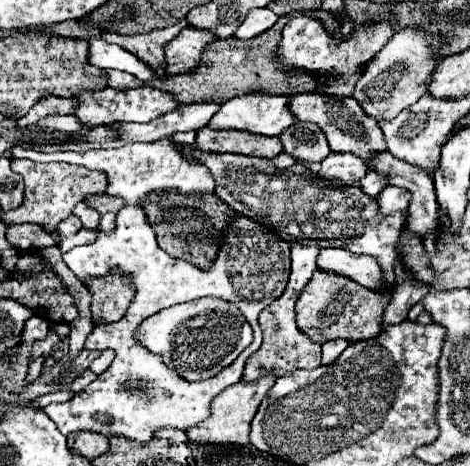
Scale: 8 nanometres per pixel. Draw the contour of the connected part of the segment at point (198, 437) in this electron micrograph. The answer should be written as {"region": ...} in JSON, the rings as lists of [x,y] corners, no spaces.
{"region":[[[263,374],[263,378],[259,378],[259,382],[237,382],[229,388],[225,388],[213,402],[211,402],[211,416],[189,428],[187,436],[189,440],[195,442],[209,442],[209,444],[247,444],[249,442],[249,424],[261,404],[261,400],[267,396],[267,392],[271,390],[271,386],[275,384],[275,374]]]}

